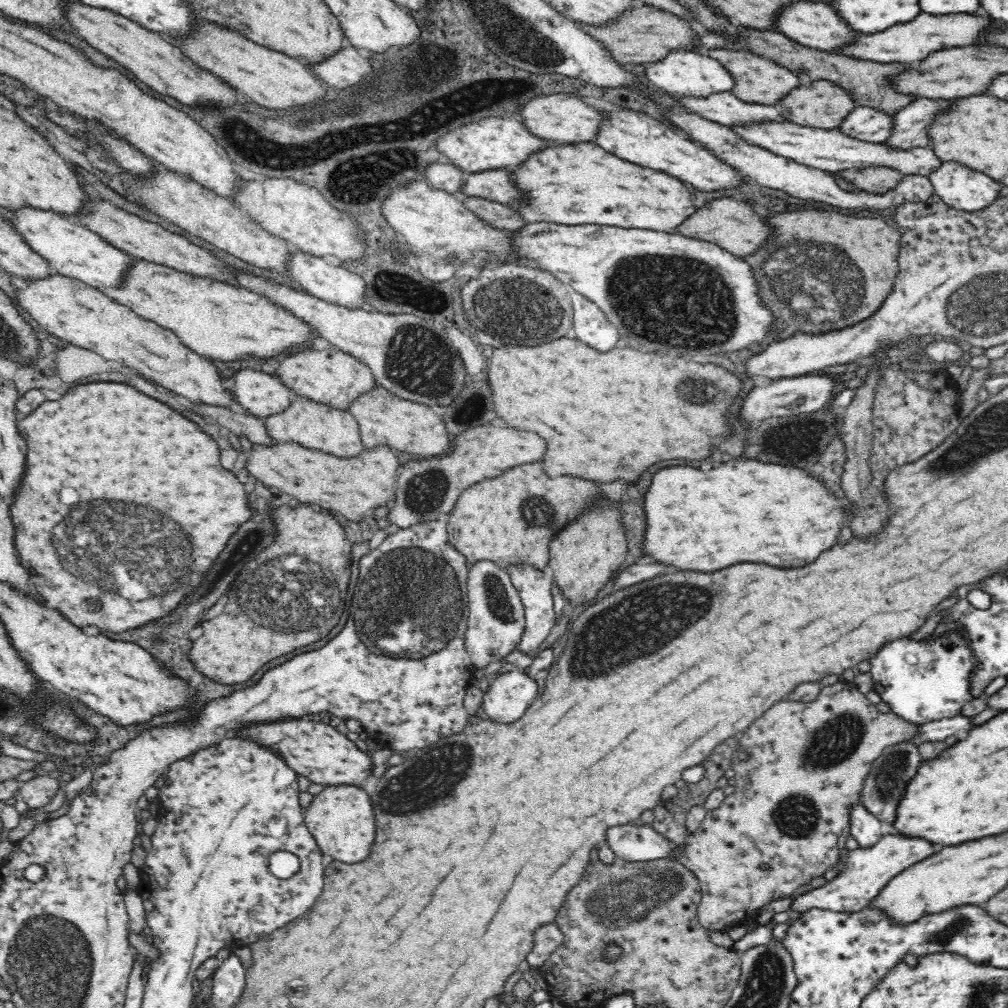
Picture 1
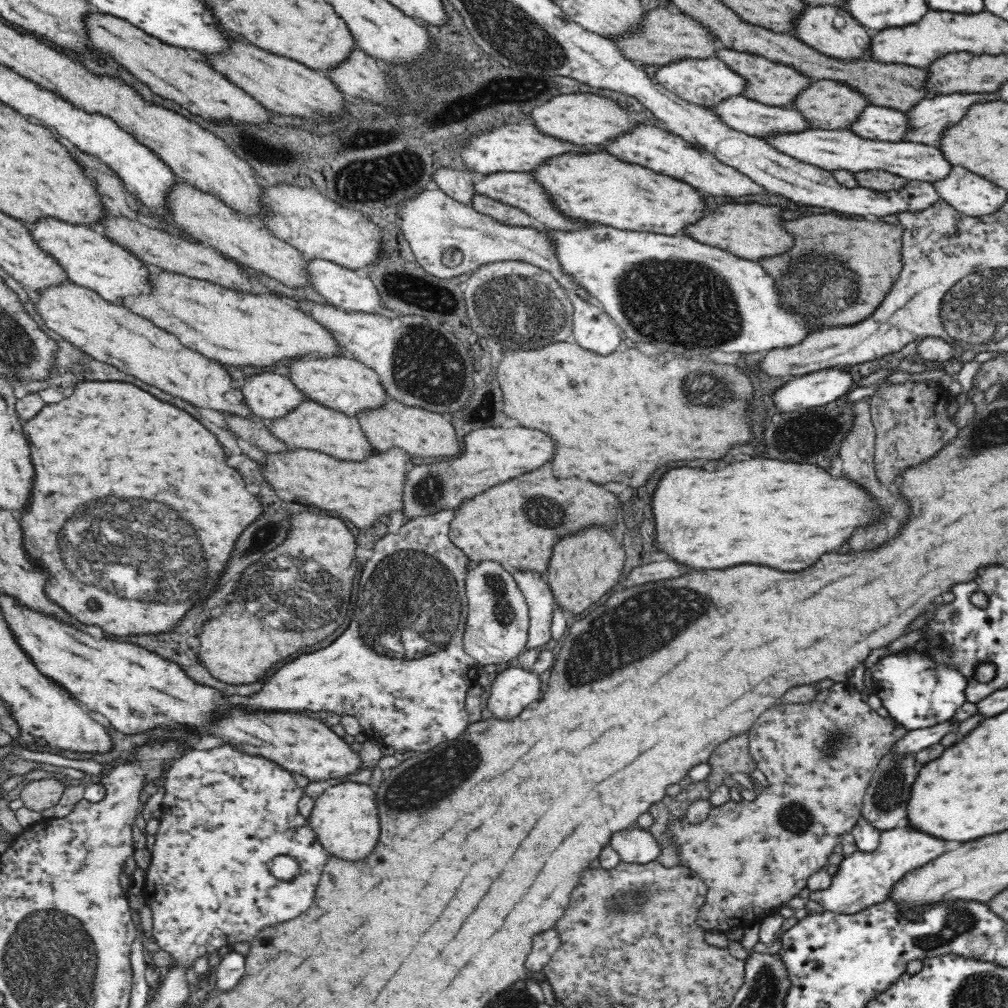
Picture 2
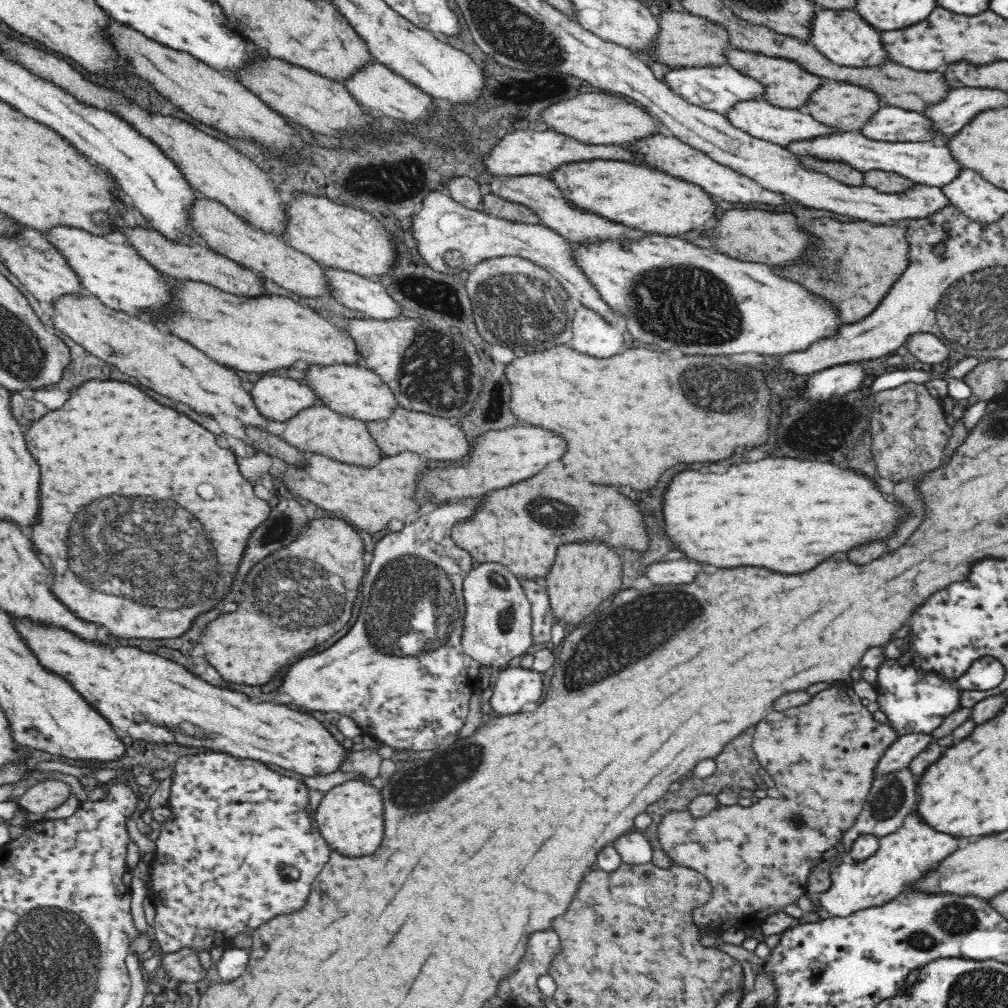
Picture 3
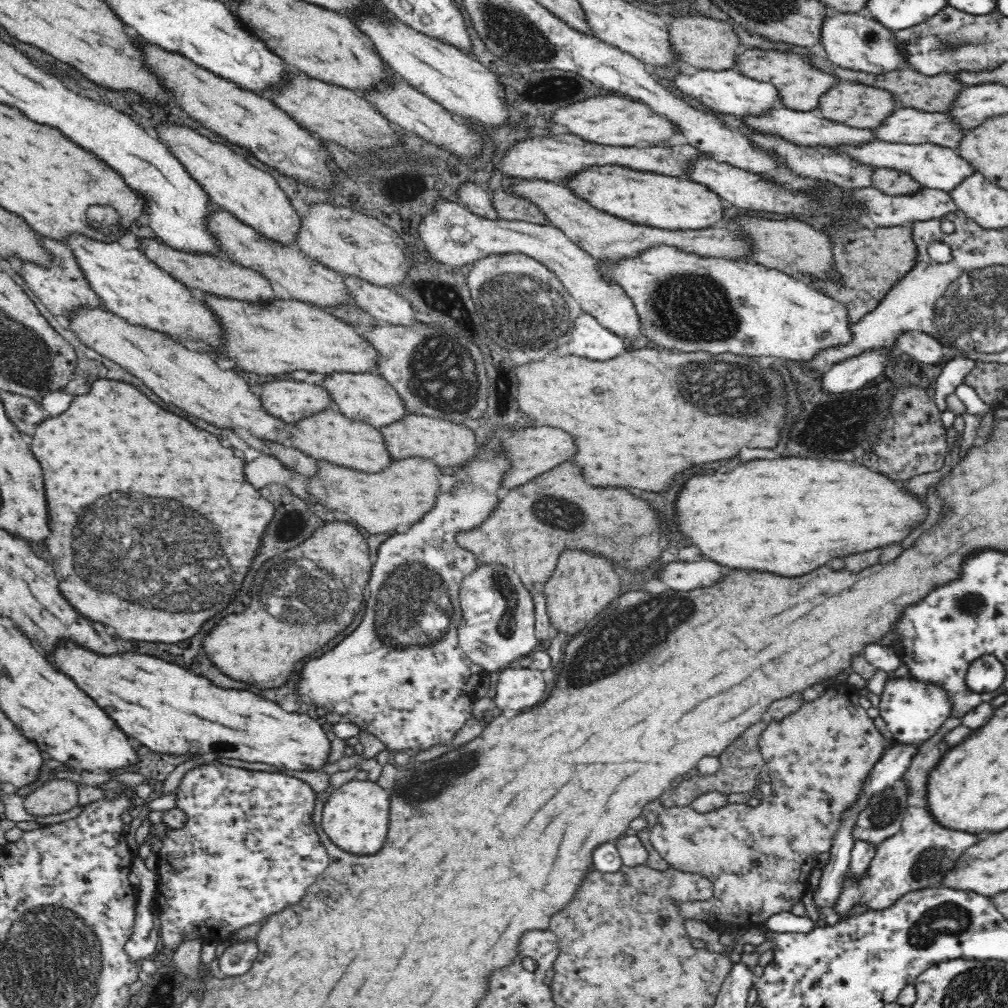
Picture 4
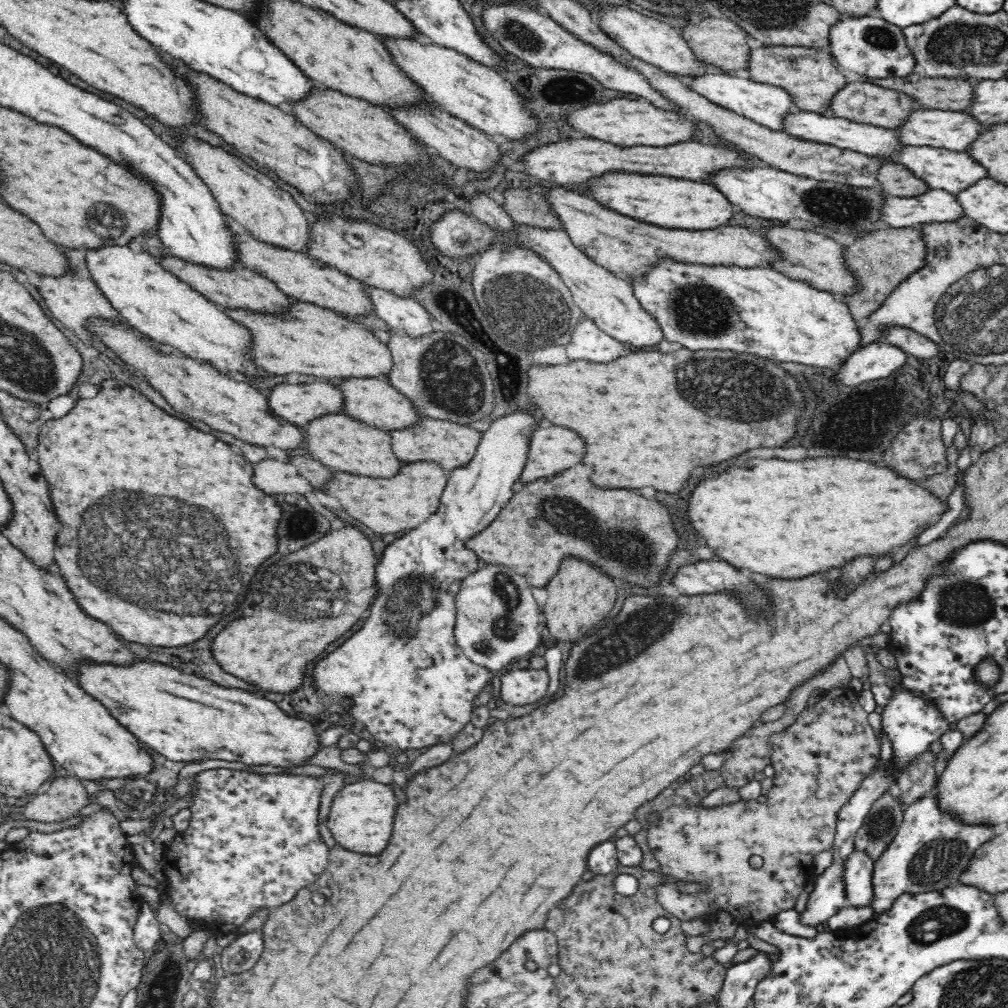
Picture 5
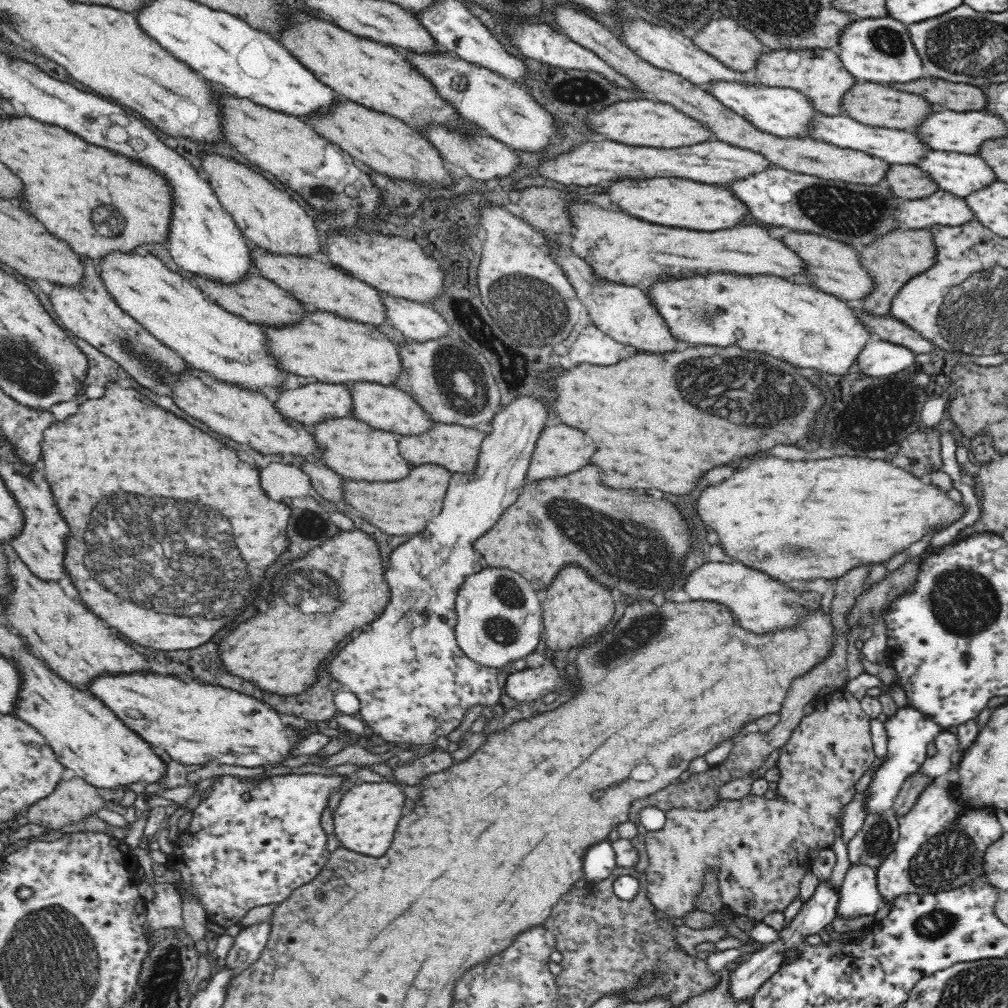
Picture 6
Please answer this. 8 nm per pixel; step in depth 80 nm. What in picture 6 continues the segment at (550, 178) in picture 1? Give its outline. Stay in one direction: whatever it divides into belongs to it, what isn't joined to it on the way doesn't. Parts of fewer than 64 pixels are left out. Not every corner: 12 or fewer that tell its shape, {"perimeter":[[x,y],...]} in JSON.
{"perimeter":[[682,178],[606,185],[646,222],[688,230],[742,224],[728,187]]}

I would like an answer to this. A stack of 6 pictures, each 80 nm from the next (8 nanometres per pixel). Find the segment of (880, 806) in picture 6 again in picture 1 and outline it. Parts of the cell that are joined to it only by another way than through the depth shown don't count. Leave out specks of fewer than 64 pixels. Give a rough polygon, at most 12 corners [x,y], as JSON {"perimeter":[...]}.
{"perimeter":[[956,633],[881,646],[873,690],[912,725],[972,701]]}

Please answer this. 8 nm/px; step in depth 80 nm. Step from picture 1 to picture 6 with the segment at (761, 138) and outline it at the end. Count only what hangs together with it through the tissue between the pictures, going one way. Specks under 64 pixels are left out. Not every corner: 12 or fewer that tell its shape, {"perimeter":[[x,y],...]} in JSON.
{"perimeter":[[935,151],[917,164],[964,198],[998,181],[979,155]]}

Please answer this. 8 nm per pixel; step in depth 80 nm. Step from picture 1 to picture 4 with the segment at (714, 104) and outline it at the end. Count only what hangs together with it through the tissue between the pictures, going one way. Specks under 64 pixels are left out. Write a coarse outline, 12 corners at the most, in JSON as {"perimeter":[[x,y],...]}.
{"perimeter":[[788,107],[746,116],[753,130],[800,146],[861,147],[879,140],[872,128]]}

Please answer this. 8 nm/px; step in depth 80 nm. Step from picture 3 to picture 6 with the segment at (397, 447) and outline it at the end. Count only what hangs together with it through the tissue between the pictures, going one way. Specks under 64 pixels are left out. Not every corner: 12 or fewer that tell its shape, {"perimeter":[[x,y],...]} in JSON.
{"perimeter":[[436,423],[398,436],[412,466],[476,474],[486,433]]}

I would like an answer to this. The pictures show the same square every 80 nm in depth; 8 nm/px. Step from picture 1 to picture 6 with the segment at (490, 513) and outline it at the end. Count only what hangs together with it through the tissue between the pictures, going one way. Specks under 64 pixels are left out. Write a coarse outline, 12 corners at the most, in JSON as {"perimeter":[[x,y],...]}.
{"perimeter":[[530,482],[475,542],[546,591],[564,566],[640,602],[680,578],[674,504],[600,482]]}

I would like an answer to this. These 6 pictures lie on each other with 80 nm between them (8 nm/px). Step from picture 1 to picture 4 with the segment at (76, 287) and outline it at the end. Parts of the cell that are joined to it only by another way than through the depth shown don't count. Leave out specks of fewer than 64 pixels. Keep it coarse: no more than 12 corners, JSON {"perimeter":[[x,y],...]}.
{"perimeter":[[104,309],[69,328],[164,402],[289,444],[237,369]]}

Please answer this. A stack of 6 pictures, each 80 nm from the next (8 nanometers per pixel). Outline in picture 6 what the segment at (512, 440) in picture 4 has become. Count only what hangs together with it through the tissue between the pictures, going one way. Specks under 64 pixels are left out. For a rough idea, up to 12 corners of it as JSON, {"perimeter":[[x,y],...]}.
{"perimeter":[[566,424],[540,433],[527,481],[590,464],[592,438]]}

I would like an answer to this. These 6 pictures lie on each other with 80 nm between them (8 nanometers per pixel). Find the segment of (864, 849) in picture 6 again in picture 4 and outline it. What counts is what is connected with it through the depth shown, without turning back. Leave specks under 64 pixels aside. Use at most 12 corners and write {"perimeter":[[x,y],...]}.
{"perimeter":[[900,778],[868,801],[853,837],[877,848],[900,830]]}

